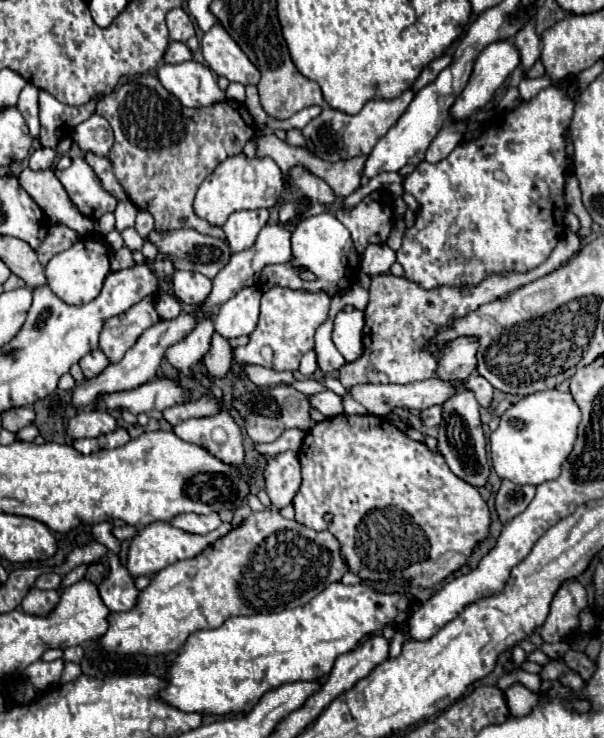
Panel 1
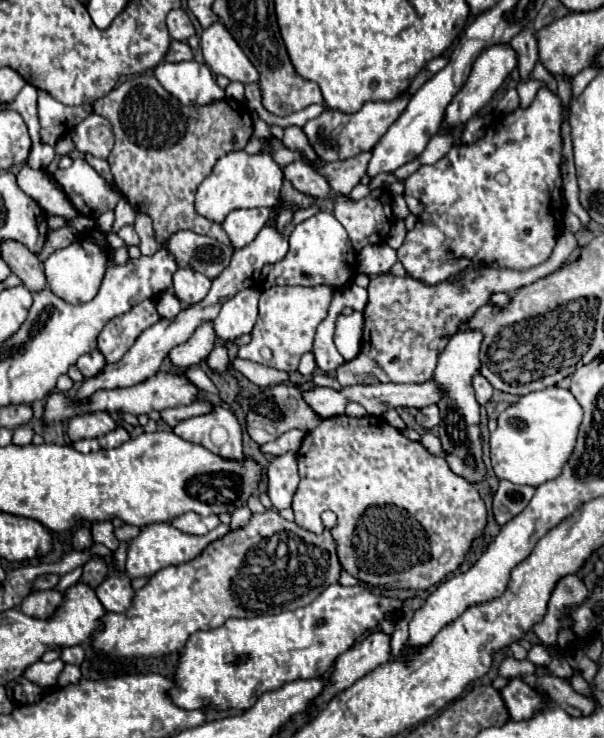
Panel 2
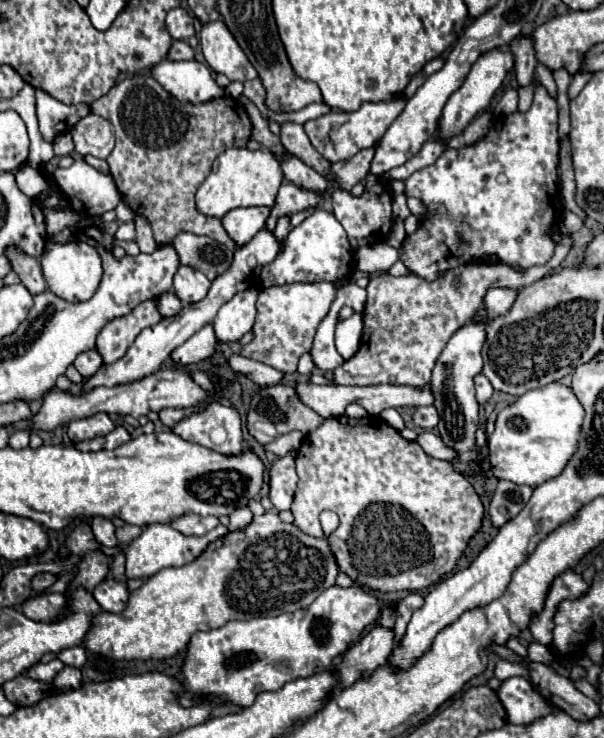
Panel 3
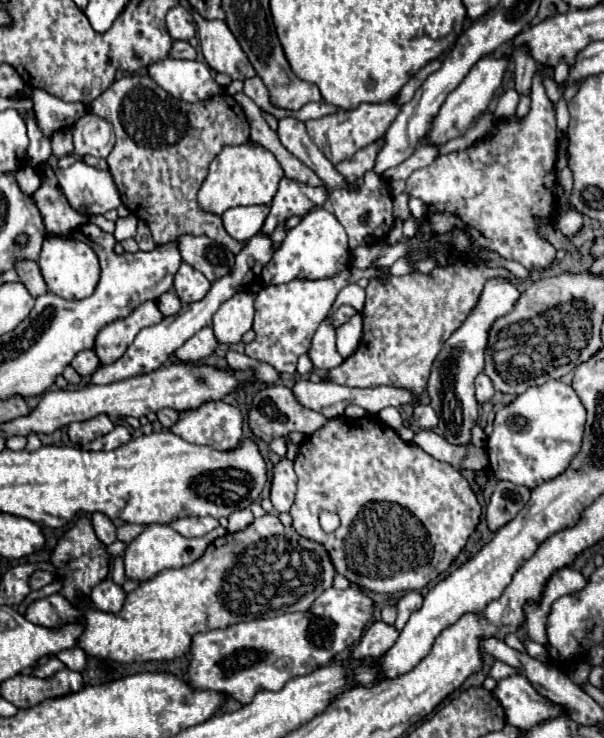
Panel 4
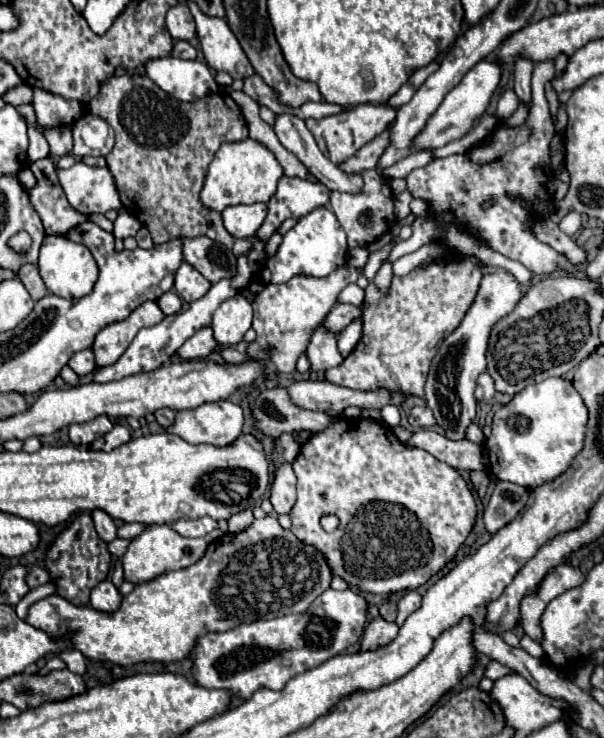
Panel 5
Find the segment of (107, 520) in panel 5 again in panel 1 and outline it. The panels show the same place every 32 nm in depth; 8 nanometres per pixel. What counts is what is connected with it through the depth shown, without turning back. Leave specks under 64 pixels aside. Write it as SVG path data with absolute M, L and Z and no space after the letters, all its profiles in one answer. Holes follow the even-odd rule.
M108 522L96 524L96 526L92 526L92 536L96 542L104 544L108 550L120 554L120 542L110 534L110 528L112 528L112 524L108 524Z

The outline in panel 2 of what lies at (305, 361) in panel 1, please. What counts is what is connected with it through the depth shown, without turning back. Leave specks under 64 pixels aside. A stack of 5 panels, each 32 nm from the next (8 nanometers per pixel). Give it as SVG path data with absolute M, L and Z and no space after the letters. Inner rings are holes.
M306 352L300 360L300 366L298 366L298 372L302 376L312 376L316 370L316 362L314 362L314 354L312 352Z

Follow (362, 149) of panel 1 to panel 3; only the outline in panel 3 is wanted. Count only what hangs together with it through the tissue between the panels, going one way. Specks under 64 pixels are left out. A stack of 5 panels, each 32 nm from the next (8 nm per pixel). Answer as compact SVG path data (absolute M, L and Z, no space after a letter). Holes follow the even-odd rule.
M396 98L388 102L366 102L360 106L356 112L340 112L332 110L316 120L310 120L304 124L304 130L312 142L312 146L328 160L328 162L338 162L338 160L348 160L352 158L358 150L372 148L378 144L378 140L384 136L388 126L398 118L398 114L404 110L406 100Z

